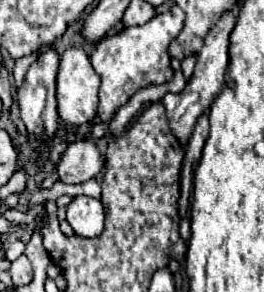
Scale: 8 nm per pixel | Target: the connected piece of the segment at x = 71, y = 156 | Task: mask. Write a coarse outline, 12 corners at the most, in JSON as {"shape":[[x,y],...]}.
{"shape":[[91,139],[71,143],[57,161],[63,183],[101,173],[103,159]]}

